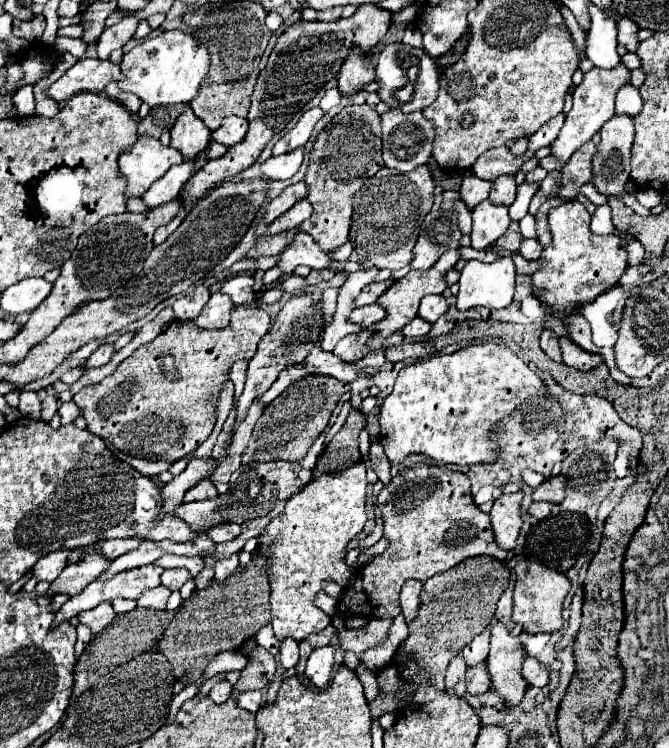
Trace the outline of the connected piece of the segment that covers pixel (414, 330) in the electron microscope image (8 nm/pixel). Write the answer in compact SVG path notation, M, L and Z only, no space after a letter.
M414 318L408 326L404 326L402 334L408 338L418 338L418 336L426 336L430 332L430 328L432 328L430 322L424 322L422 318Z

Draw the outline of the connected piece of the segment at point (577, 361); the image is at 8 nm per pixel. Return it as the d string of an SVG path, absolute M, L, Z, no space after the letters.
M560 338L560 348L562 348L562 356L564 356L564 364L588 372L600 364L604 364L604 358L598 354L590 354L586 350L582 350L580 346L576 346L572 340L568 338Z

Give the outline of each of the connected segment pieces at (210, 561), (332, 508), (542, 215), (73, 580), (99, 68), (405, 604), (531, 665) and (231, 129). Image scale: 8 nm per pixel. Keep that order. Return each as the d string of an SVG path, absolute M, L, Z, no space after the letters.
M206 556L204 562L206 562L204 570L194 578L194 584L198 584L198 590L204 590L214 580L214 564L216 564L216 558L214 556Z
M356 462L354 466L320 476L308 482L298 494L294 494L280 516L276 516L264 528L264 560L268 562L268 580L270 580L270 612L272 628L276 638L292 638L302 642L306 636L324 630L330 624L330 616L316 606L316 594L324 590L324 582L336 582L342 588L350 586L356 572L346 564L346 544L364 530L368 520L366 516L366 466Z
M550 198L550 200L546 200L546 202L538 208L538 212L536 212L536 232L538 232L538 242L540 242L542 246L548 246L548 242L550 242L550 230L548 230L546 214L548 214L550 208L560 206L562 202L564 202L564 200L560 200L560 198Z
M96 544L88 546L88 554L72 566L66 566L64 572L52 582L50 594L70 594L76 596L80 590L84 590L92 580L96 580L108 566L112 564L110 558L104 558L100 550L96 550Z
M82 58L48 88L48 96L64 102L78 92L102 92L108 82L118 82L120 78L124 78L124 74L118 64L112 64L110 60Z
M408 580L408 582L402 586L400 604L402 604L402 614L404 614L406 622L412 622L412 620L418 616L420 590L422 590L422 584L420 584L418 580Z
M528 656L524 660L522 672L524 672L524 678L528 680L530 686L540 686L542 688L542 686L546 686L550 682L550 670L544 664L540 664L538 658Z
M228 116L228 118L224 118L222 126L212 132L212 140L220 142L224 146L234 146L234 144L244 140L246 132L248 132L248 120L246 118Z

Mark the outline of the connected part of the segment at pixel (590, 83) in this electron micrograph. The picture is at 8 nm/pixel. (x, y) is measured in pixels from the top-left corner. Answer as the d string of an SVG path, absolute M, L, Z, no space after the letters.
M620 64L616 68L610 70L602 70L602 68L592 68L590 72L584 74L582 84L578 84L574 88L574 106L572 110L566 114L566 122L558 134L558 138L552 144L552 156L556 156L562 164L566 164L570 160L570 156L584 144L588 142L602 126L604 122L608 122L608 118L614 116L614 100L616 100L616 92L626 86L630 82L630 70Z

